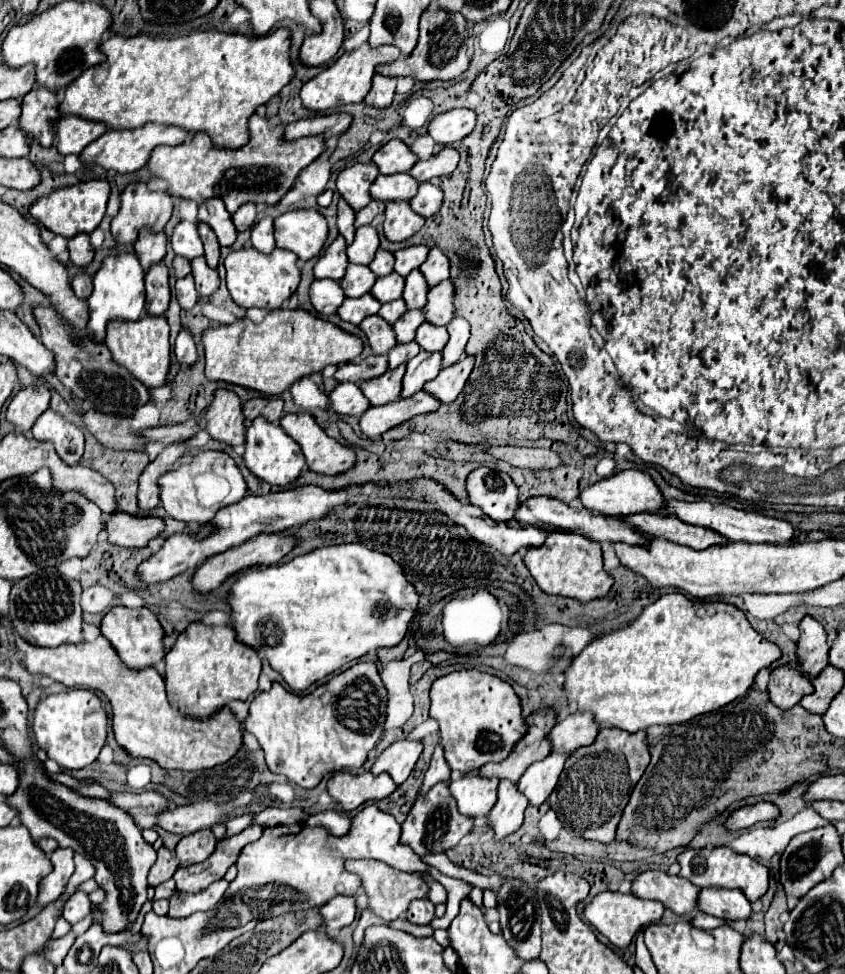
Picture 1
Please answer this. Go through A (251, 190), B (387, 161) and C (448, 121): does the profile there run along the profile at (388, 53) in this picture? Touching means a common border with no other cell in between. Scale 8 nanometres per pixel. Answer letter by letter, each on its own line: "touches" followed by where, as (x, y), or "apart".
A: apart
B: apart
C: apart

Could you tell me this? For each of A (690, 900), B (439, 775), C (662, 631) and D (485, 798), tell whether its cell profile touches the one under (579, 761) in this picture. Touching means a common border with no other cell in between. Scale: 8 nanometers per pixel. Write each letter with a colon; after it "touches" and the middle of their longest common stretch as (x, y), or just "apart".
A: apart
B: apart
C: touches (622, 729)
D: apart

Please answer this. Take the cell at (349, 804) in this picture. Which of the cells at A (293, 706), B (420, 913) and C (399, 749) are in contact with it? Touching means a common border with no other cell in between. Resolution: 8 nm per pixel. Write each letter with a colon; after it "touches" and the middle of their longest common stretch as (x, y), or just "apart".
A: touches (339, 771)
B: apart
C: touches (386, 773)

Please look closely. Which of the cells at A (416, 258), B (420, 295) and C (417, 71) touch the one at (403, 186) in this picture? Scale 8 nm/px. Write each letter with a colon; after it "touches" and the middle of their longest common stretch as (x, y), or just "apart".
A: apart
B: apart
C: apart

